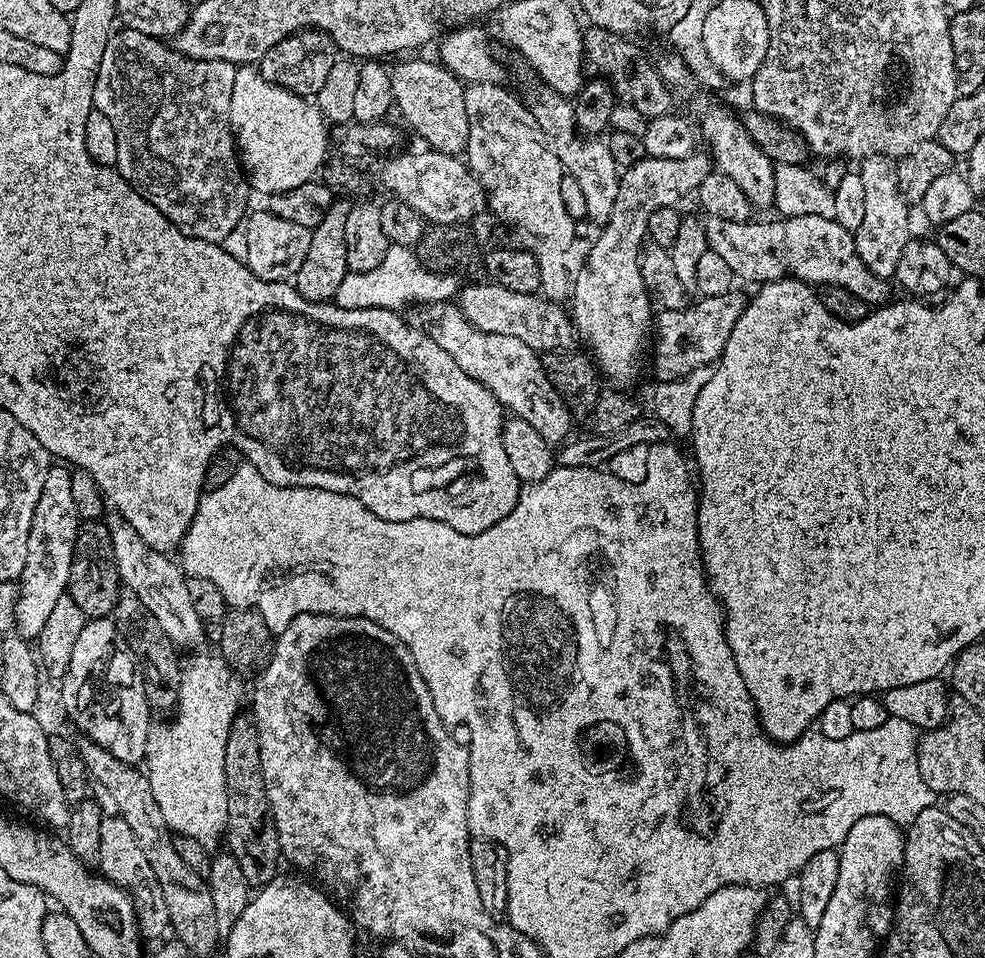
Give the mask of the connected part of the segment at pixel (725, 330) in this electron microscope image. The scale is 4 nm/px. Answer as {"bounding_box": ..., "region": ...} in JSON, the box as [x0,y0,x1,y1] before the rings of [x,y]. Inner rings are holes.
{"bounding_box":[654,288,748,382],"region":[[[733,288],[726,294],[701,297],[697,302],[686,309],[664,308],[655,315],[658,348],[654,352],[654,362],[662,362],[662,376],[658,382],[683,380],[719,361],[738,318],[747,307],[748,296]]]}

